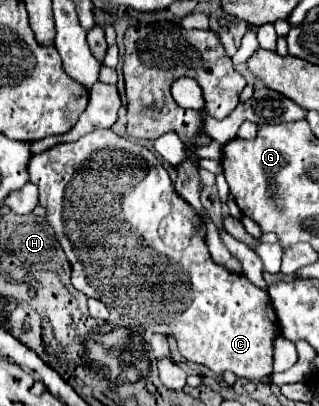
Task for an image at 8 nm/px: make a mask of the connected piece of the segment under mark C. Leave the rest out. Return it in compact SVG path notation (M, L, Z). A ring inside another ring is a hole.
M97 130L97 132L85 134L77 142L57 144L53 148L45 150L45 152L31 154L29 164L27 164L27 172L29 172L29 182L33 182L39 188L39 204L47 210L47 222L55 230L55 236L57 236L61 248L67 254L67 260L71 264L71 284L77 290L81 290L83 294L87 294L89 298L101 300L111 310L111 322L115 322L123 328L137 328L139 326L143 330L155 332L155 334L171 336L171 338L177 340L177 346L179 346L179 352L181 352L183 358L197 362L197 364L203 364L217 374L231 370L241 378L253 380L253 378L261 378L261 376L267 376L267 374L273 372L273 350L275 350L273 344L275 344L275 338L281 334L281 326L279 326L279 320L277 320L277 314L275 314L275 308L271 304L269 294L265 290L257 288L247 276L233 274L233 272L225 270L223 266L217 266L211 260L209 250L205 246L203 220L175 192L167 170L157 162L157 158L145 146L139 146L131 140L125 140L125 138L117 136L113 130Z

